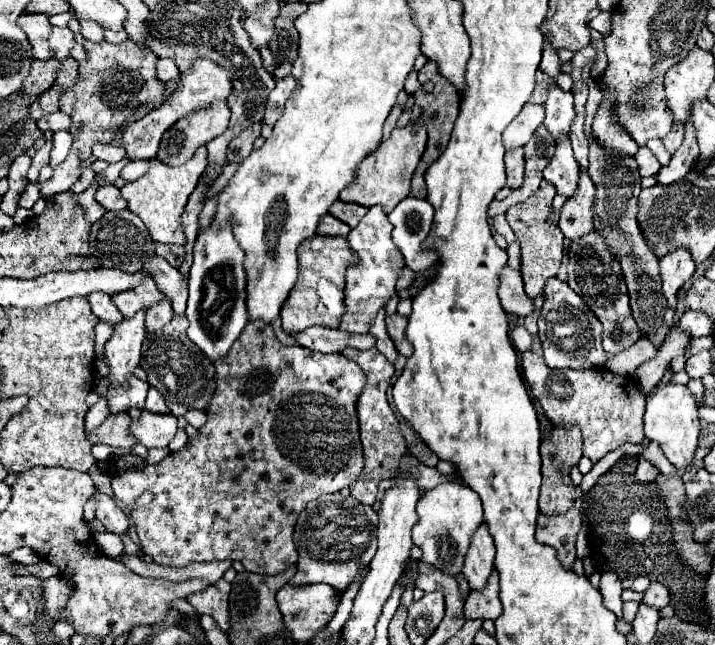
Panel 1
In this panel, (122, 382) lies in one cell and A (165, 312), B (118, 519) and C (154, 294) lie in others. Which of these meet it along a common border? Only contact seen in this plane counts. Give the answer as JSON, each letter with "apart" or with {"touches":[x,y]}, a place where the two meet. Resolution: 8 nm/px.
{"A":{"touches":[144,323]},"B":"apart","C":{"touches":[135,314]}}

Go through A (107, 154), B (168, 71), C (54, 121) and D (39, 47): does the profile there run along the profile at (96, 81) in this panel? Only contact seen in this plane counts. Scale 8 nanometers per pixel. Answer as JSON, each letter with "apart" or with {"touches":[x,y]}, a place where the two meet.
{"A":{"touches":[99,143]},"B":{"touches":[156,72]},"C":{"touches":[68,116]},"D":"apart"}

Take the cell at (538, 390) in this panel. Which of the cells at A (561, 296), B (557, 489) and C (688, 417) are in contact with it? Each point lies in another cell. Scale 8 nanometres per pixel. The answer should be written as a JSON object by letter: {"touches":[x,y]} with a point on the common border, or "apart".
{"A":{"touches":[568,368]},"B":{"touches":[580,433]},"C":{"touches":[643,416]}}

